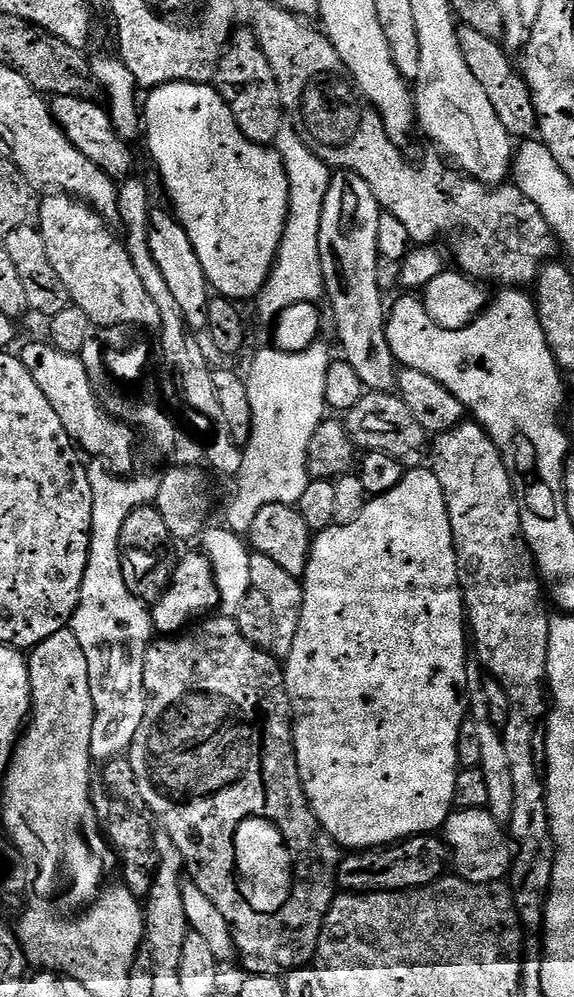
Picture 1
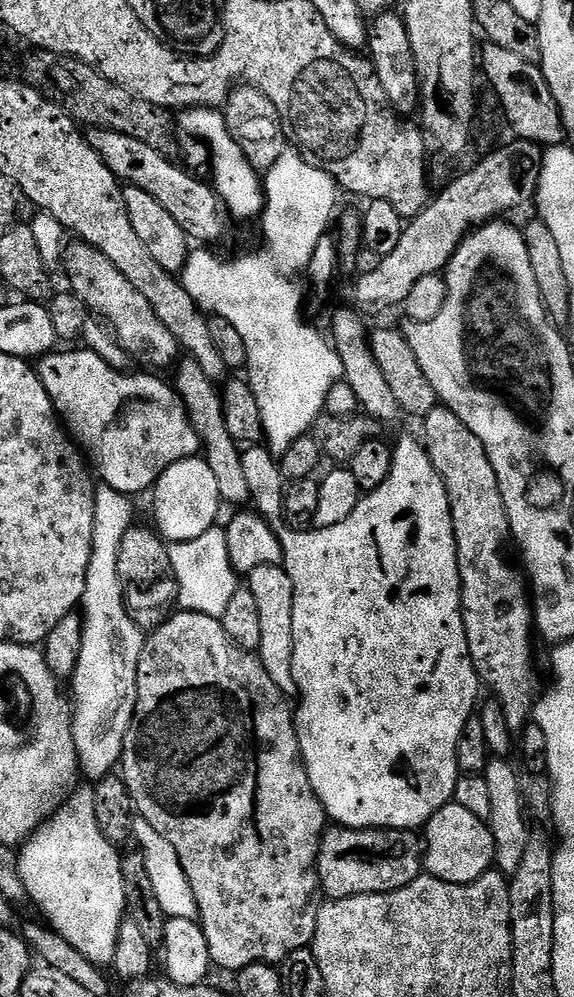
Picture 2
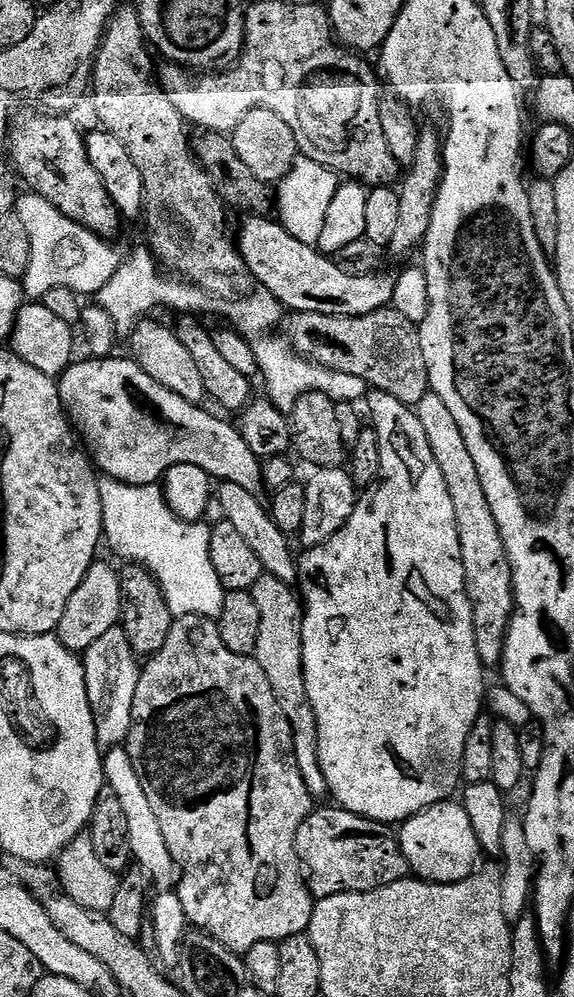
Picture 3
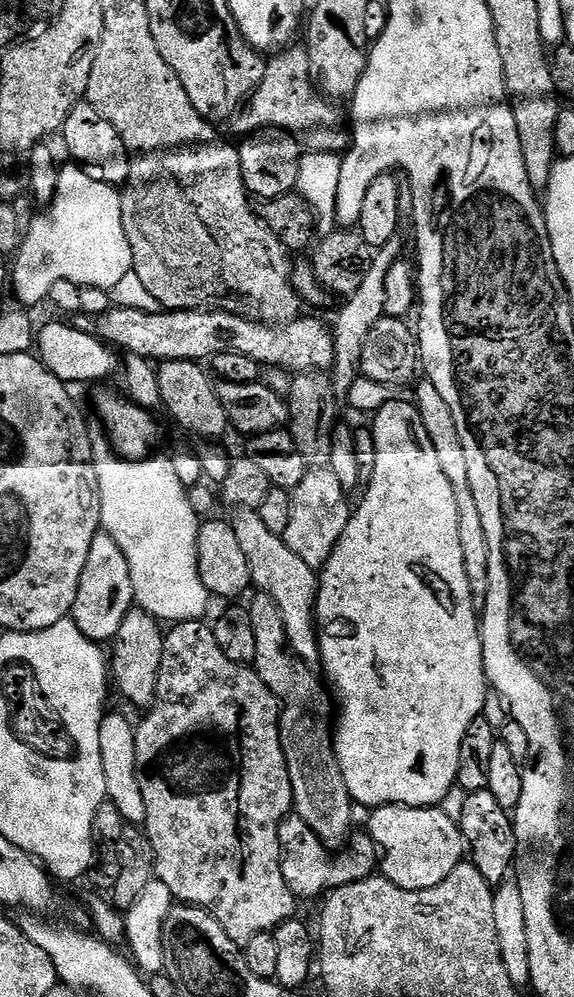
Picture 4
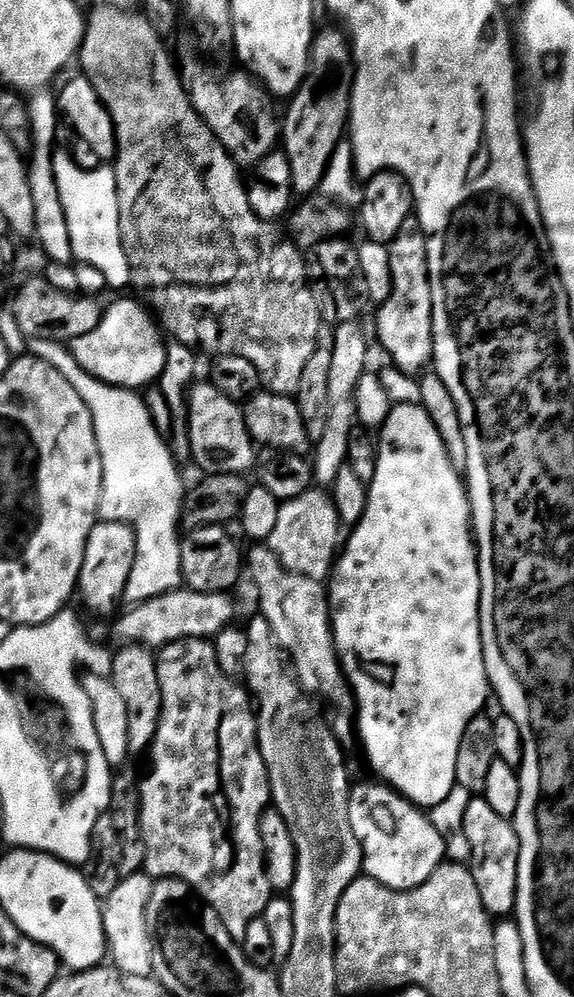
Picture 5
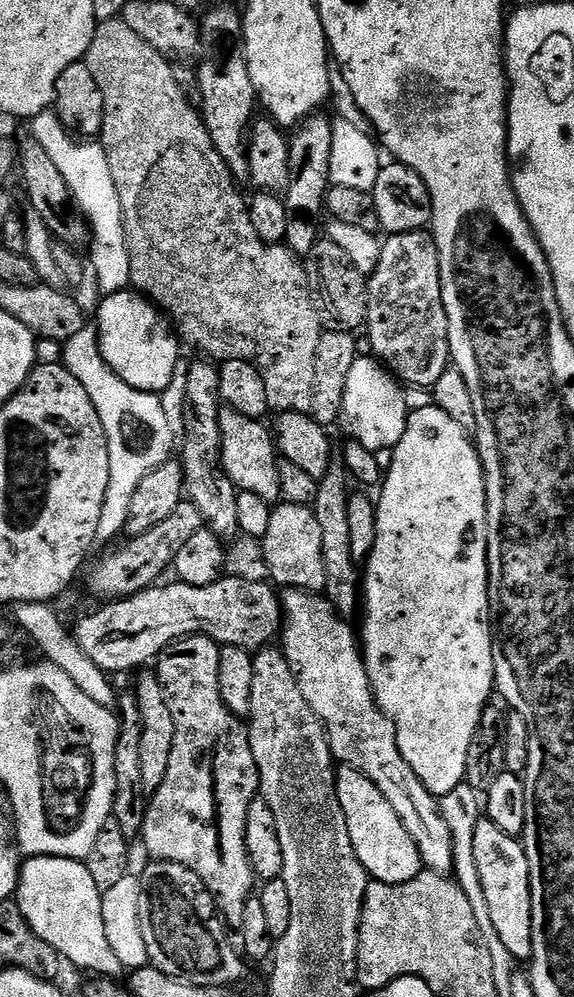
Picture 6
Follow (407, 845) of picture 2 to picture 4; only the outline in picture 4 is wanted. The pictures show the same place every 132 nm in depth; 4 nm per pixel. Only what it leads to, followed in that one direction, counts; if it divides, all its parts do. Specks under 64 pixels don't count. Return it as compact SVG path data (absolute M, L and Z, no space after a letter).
M291 814L280 823L282 878L296 895L297 901L312 900L347 884L373 875L378 868L378 849L371 836L353 835L342 848L333 854L298 815Z

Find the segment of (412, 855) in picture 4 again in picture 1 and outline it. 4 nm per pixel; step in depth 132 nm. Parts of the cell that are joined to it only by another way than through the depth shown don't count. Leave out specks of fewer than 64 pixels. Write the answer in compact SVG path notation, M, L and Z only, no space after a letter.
M462 808L453 810L448 816L442 829L442 839L448 846L451 867L455 875L462 880L468 880L471 884L491 884L505 879L507 872L511 873L514 868L514 845L501 821L492 817L487 808Z

